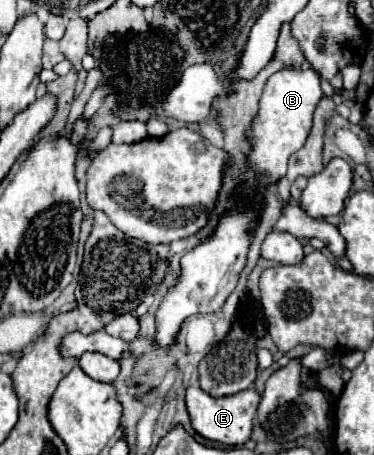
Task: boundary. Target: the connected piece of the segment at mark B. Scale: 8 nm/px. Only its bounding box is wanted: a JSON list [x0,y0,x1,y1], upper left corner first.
[248,68,322,182]

